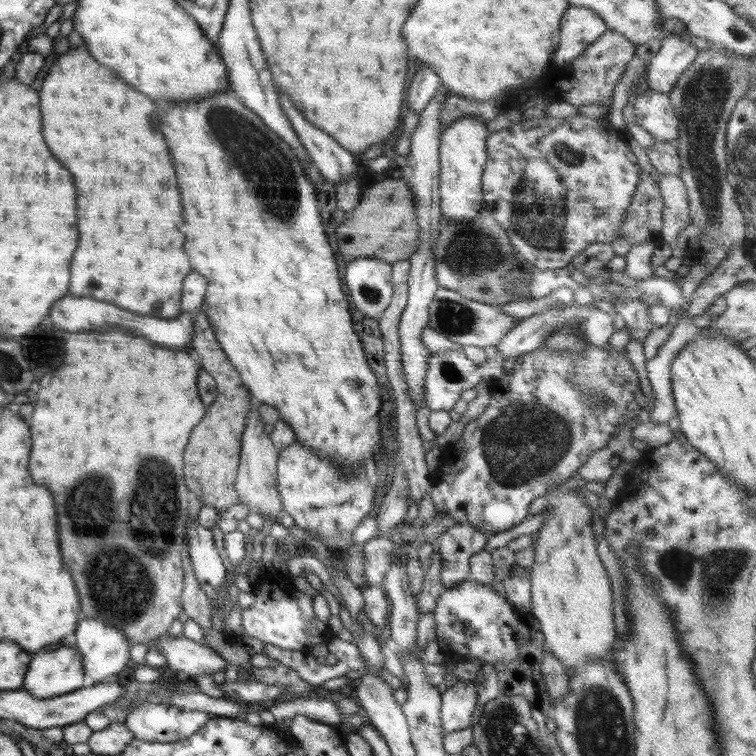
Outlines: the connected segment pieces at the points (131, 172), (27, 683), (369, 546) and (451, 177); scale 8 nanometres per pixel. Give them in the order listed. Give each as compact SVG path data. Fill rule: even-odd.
M84 44L57 58L39 94L44 142L72 172L78 200L80 240L70 266L72 278L67 294L112 302L144 316L174 318L182 312L182 280L192 270L182 250L184 234L178 232L178 226L182 226L182 202L176 172L162 134L150 122L156 110L154 102L130 88L112 70L100 64Z
M62 646L58 650L32 654L21 689L34 698L55 697L84 687L85 674L76 646Z
M374 537L365 542L364 544L364 574L366 575L366 586L368 585L380 585L388 572L388 569L393 566L393 542L389 538L378 538Z
M467 116L446 127L439 145L439 196L442 217L449 221L465 223L472 220L484 208L482 175L486 165L487 124Z

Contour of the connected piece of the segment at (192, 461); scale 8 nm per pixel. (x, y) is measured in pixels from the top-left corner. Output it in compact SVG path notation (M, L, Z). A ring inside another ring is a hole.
M197 310L192 319L192 350L199 354L202 368L215 380L218 398L207 408L202 422L192 430L190 442L184 450L184 476L188 490L198 497L202 504L223 512L239 502L235 480L240 462L242 433L249 407L252 405L251 396L242 386L238 372L228 362L227 354L220 348L208 317Z

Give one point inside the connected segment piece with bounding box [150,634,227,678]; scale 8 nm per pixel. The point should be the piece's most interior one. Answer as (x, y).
(190, 659)

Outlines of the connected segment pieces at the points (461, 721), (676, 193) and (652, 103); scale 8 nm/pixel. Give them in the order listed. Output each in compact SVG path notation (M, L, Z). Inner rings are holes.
M470 681L456 682L452 688L447 688L441 694L440 718L443 722L443 736L447 732L471 726L476 700L477 688Z
M664 174L659 182L664 199L661 233L668 244L675 246L676 238L689 225L689 201L680 176Z
M651 88L637 97L634 104L636 122L656 141L676 143L679 138L678 117L666 93Z

